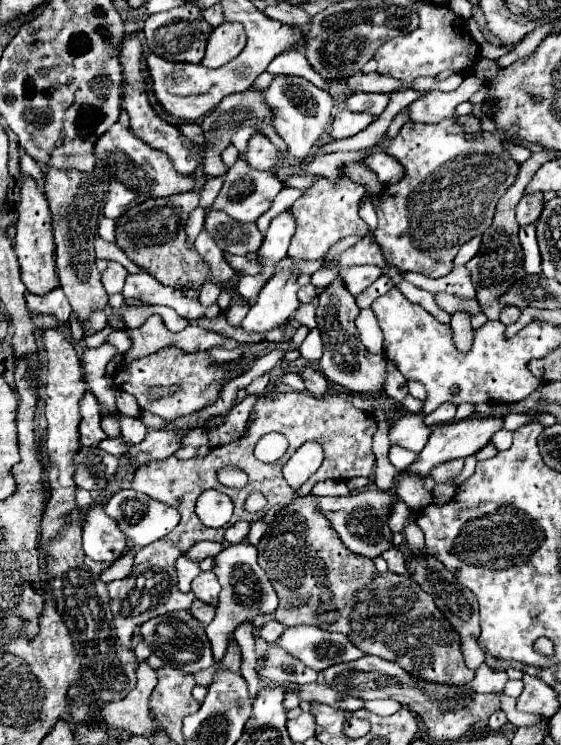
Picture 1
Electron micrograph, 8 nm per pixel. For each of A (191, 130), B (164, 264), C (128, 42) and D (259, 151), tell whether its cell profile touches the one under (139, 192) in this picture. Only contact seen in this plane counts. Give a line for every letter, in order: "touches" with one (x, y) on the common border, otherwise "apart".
A: apart
B: touches (152, 197)
C: touches (161, 151)
D: apart

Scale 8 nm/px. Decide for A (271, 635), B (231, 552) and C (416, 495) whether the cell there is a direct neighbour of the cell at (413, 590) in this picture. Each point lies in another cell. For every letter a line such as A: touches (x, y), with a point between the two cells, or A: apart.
A: touches (279, 622)
B: touches (267, 578)
C: apart

